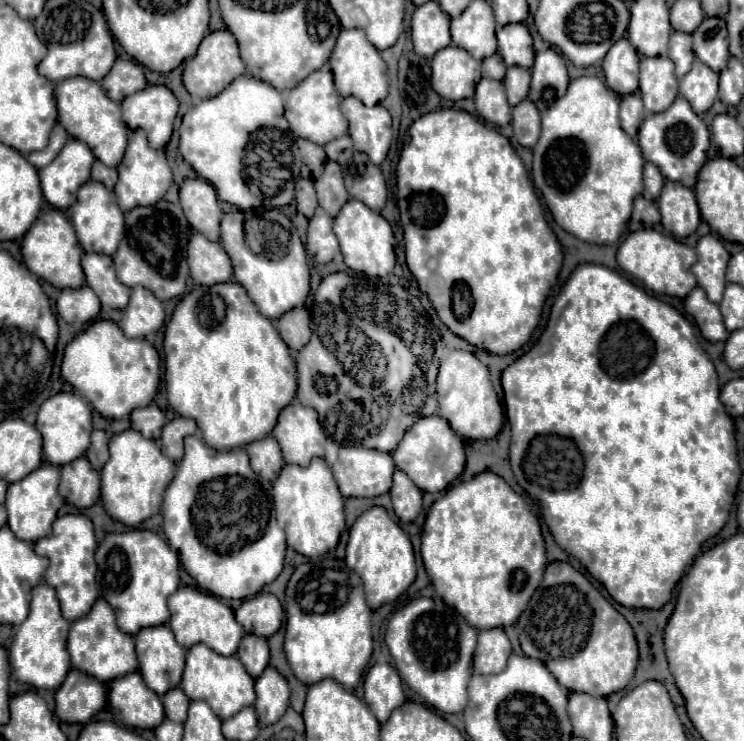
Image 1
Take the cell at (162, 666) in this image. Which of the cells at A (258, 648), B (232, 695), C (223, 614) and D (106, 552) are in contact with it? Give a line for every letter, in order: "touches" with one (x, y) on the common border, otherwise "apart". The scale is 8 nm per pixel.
A: apart
B: touches (184, 667)
C: touches (175, 637)
D: touches (150, 626)

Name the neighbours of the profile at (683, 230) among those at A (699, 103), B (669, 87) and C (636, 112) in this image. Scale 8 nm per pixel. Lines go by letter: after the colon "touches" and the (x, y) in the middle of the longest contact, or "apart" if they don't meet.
A: apart
B: apart
C: apart

